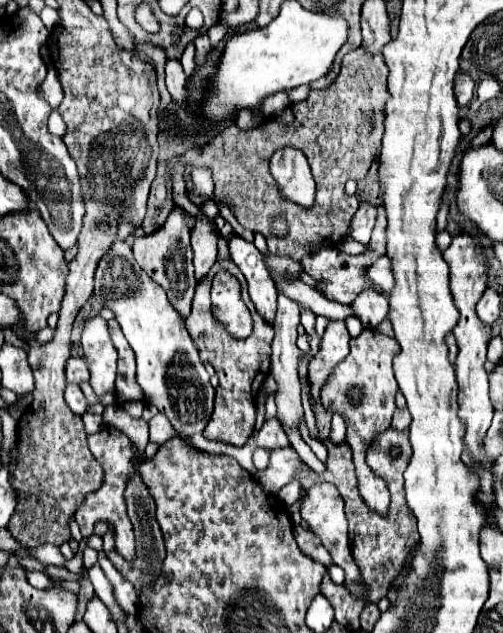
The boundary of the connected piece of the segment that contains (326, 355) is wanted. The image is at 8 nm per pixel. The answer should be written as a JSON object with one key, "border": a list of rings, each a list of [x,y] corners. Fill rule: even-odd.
{"border":[[[330,320],[324,332],[324,338],[320,340],[320,350],[314,356],[314,360],[308,364],[308,378],[312,382],[312,394],[316,400],[318,400],[320,386],[326,382],[332,368],[346,358],[348,342],[350,342],[350,334],[348,334],[346,322]]]}

